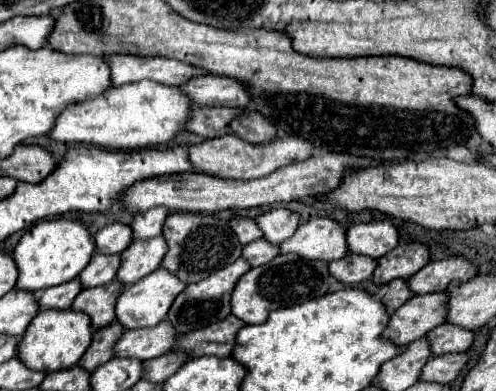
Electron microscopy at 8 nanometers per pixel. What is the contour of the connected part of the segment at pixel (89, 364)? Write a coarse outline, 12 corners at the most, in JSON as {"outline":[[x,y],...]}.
{"outline":[[117,320],[95,330],[79,360],[87,372],[113,358],[125,328]]}

